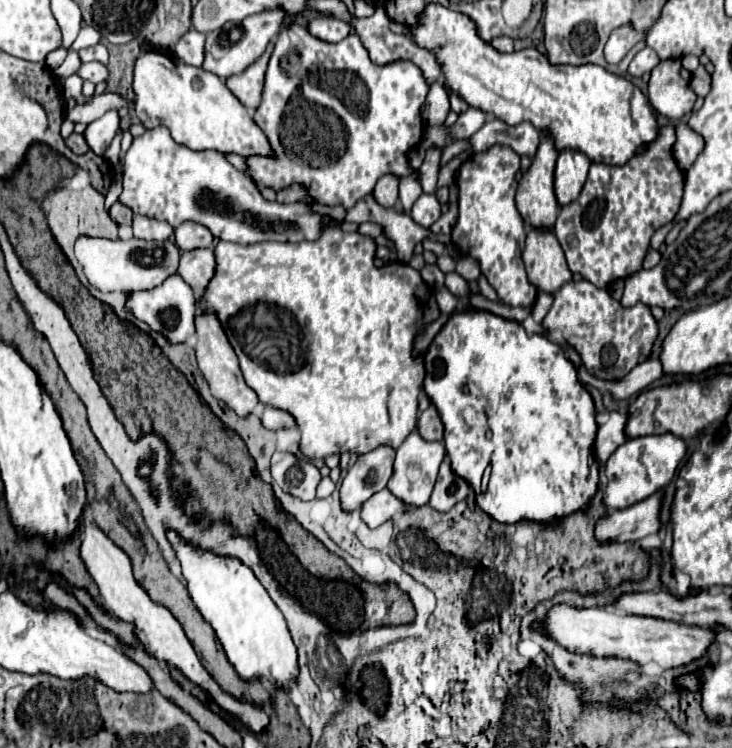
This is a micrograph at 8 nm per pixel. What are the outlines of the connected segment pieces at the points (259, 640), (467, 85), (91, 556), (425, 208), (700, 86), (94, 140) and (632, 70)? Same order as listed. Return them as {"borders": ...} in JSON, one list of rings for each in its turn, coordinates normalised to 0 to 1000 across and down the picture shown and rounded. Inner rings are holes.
{"borders":[[[[227,709],[227,719],[249,757],[249,773],[254,775],[262,805],[292,840],[322,898],[336,909],[355,906],[377,920],[391,920],[407,901],[404,864],[385,818],[377,813],[347,765],[325,746],[301,743],[292,735],[279,735],[251,722],[240,709]]],[[[582,5],[571,29],[560,35],[560,51],[568,61],[593,72],[596,83],[607,99],[607,118],[626,126],[642,142],[656,144],[658,150],[669,150],[678,158],[689,160],[697,168],[724,163],[738,176],[749,176],[760,201],[790,201],[798,203],[806,217],[822,217],[833,222],[855,219],[869,198],[877,193],[888,193],[899,182],[899,163],[885,139],[885,131],[869,118],[861,107],[828,96],[814,86],[754,86],[740,70],[732,64],[716,64],[708,70],[680,70],[669,56],[661,56],[653,48],[650,32],[642,21],[631,16],[612,13],[604,5]],[[768,158],[784,158],[784,174],[768,174]]],[[[117,698],[115,701],[115,714],[112,714],[112,727],[109,727],[109,741],[112,741],[112,749],[117,751],[117,759],[120,765],[126,767],[126,773],[131,775],[134,781],[134,789],[142,799],[142,810],[156,821],[161,824],[164,829],[172,829],[172,832],[183,832],[186,834],[186,850],[189,856],[202,864],[202,872],[208,877],[213,877],[216,882],[227,885],[227,888],[235,888],[240,893],[246,893],[251,898],[254,906],[260,906],[262,912],[268,912],[270,917],[276,917],[279,922],[284,922],[290,928],[290,933],[295,936],[295,941],[301,947],[306,947],[309,952],[314,952],[317,957],[328,960],[344,979],[358,979],[363,971],[366,971],[366,955],[358,944],[350,944],[344,939],[336,939],[336,936],[325,936],[320,930],[314,930],[311,925],[306,925],[298,912],[284,901],[284,896],[273,888],[273,880],[268,877],[262,861],[257,858],[246,832],[235,824],[235,818],[210,805],[199,791],[197,786],[183,775],[180,770],[180,757],[178,757],[178,749],[172,743],[172,738],[167,733],[161,733],[131,701],[126,698]]],[[[574,259],[560,281],[560,289],[568,299],[574,299],[579,305],[590,302],[601,291],[601,273],[598,273],[596,262],[593,259]]],[[[955,87],[954,94],[945,96],[945,107],[943,107],[943,112],[945,112],[945,118],[948,118],[951,128],[954,128],[954,134],[951,134],[951,139],[948,139],[948,150],[951,150],[951,147],[959,142],[962,128],[967,126],[967,120],[970,120],[971,115],[971,100],[967,99],[960,87]]],[[[148,147],[139,158],[128,160],[126,166],[120,166],[117,176],[115,176],[115,184],[123,195],[123,201],[134,209],[139,209],[145,203],[145,198],[150,195],[153,184],[158,182],[164,171],[164,155],[161,155],[161,147]]],[[[883,61],[883,64],[874,67],[874,70],[866,75],[866,80],[861,83],[858,99],[861,99],[861,102],[877,102],[880,96],[888,96],[893,88],[899,88],[899,83],[902,83],[899,72],[896,72],[891,64]]]]}

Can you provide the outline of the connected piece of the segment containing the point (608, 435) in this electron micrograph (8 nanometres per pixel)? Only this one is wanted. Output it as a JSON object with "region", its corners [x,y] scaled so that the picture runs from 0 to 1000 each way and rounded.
{"region":[[[833,551],[833,561],[822,570],[817,570],[814,591],[811,591],[811,604],[814,604],[814,618],[825,623],[831,610],[850,594],[855,591],[850,570],[855,567],[855,553],[850,551]]]}

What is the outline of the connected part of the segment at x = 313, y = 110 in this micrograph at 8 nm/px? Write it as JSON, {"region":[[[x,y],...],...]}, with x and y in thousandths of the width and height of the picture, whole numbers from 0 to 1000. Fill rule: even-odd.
{"region":[[[396,32],[391,35],[380,53],[377,53],[377,64],[374,64],[374,72],[369,78],[369,86],[366,86],[366,94],[363,94],[363,112],[361,112],[361,123],[358,123],[358,136],[355,142],[350,144],[350,150],[344,152],[344,160],[361,174],[366,190],[369,190],[369,198],[374,203],[374,209],[336,209],[336,230],[342,233],[342,238],[347,241],[347,246],[352,251],[372,251],[372,254],[388,254],[388,251],[396,251],[399,246],[413,246],[418,254],[421,254],[421,262],[426,262],[434,273],[440,275],[470,275],[473,281],[478,281],[489,267],[495,267],[497,262],[508,259],[511,254],[511,246],[516,243],[516,238],[527,235],[527,233],[536,233],[541,238],[552,238],[552,235],[560,235],[566,233],[568,227],[560,222],[557,217],[557,209],[555,203],[560,199],[570,197],[578,184],[579,167],[575,158],[574,147],[579,134],[582,134],[582,126],[585,126],[585,115],[582,110],[577,110],[577,99],[571,99],[571,88],[566,88],[563,83],[538,83],[533,88],[511,88],[500,72],[500,64],[495,61],[495,56],[489,56],[489,48],[486,45],[475,45],[467,56],[459,56],[459,59],[451,59],[451,56],[440,56],[434,51],[429,51],[418,37],[407,35],[407,32]],[[391,72],[407,72],[410,83],[404,88],[402,96],[388,96],[385,88],[383,88],[383,80],[391,75]]]}

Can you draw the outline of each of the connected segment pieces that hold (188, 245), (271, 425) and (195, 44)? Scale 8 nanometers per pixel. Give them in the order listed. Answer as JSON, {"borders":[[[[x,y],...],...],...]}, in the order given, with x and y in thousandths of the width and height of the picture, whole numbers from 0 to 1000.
{"borders":[[[[251,297],[240,305],[240,329],[251,337],[251,334],[265,334],[265,332],[287,332],[292,316],[287,313],[287,307],[276,299],[268,297]]],[[[363,543],[361,556],[358,556],[358,567],[366,575],[383,575],[383,572],[404,572],[404,561],[399,559],[399,553],[393,553],[391,548],[380,548],[372,543]]],[[[260,37],[260,40],[243,53],[243,59],[240,59],[240,64],[238,64],[238,72],[240,72],[249,83],[254,83],[254,86],[260,86],[260,88],[276,88],[276,72],[279,72],[276,61],[279,61],[279,51],[281,51],[281,48],[279,48],[276,43]]]]}

